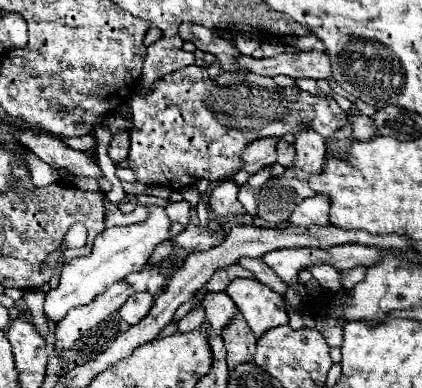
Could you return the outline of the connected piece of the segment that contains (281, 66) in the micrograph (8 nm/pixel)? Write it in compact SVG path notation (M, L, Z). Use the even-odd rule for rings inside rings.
M306 51L306 53L296 53L296 55L278 55L272 59L254 59L254 57L244 57L240 55L238 61L242 67L248 71L254 71L256 75L264 77L274 77L278 73L290 75L294 79L332 79L332 67L330 59L324 53L318 51Z

